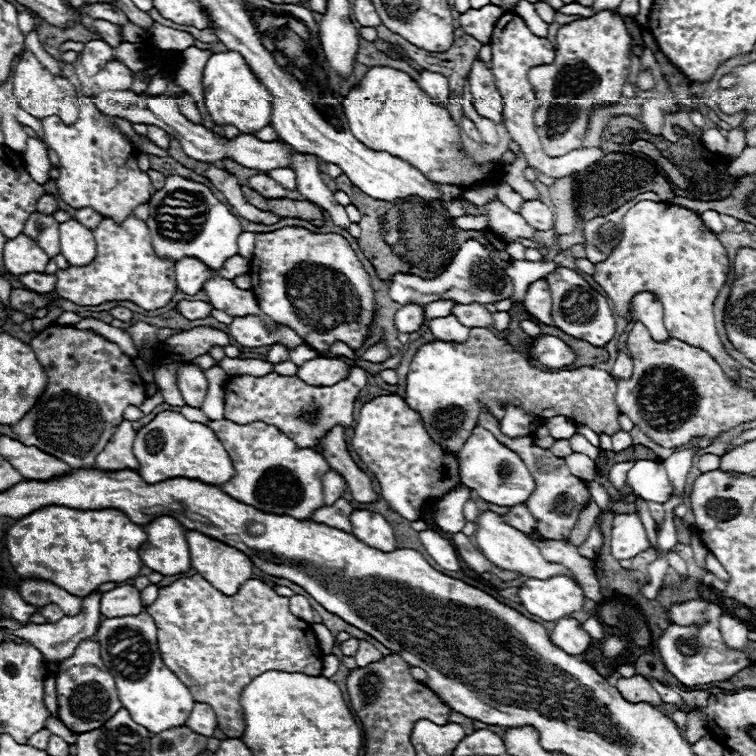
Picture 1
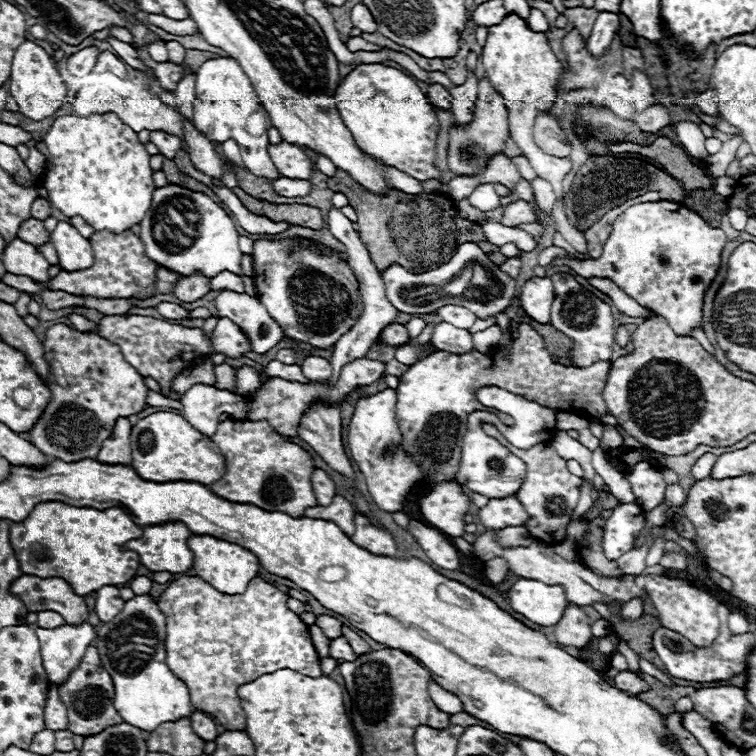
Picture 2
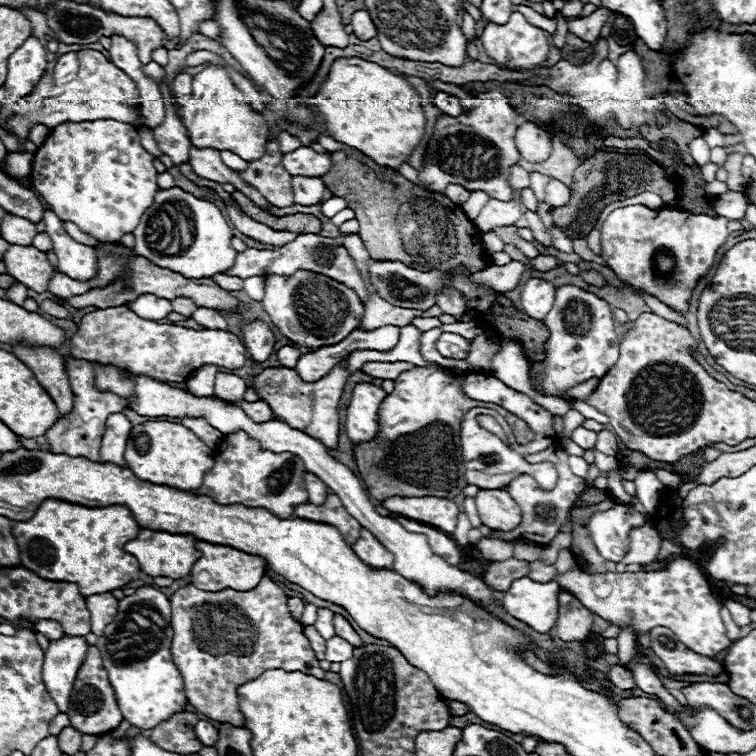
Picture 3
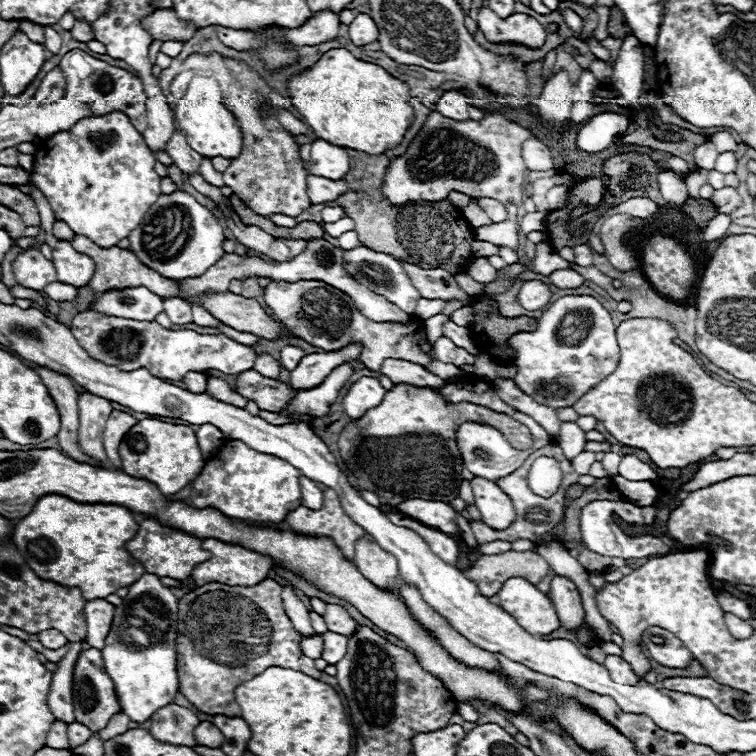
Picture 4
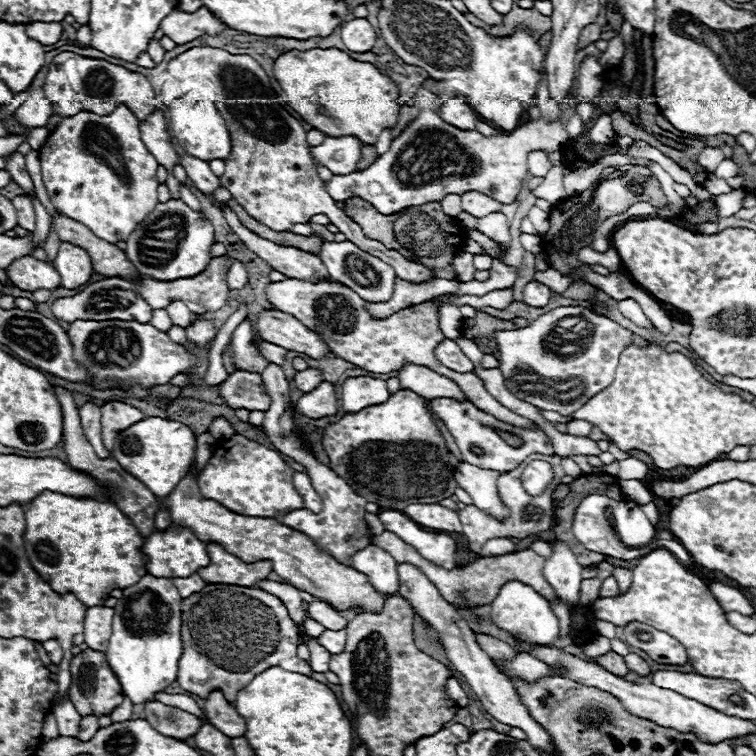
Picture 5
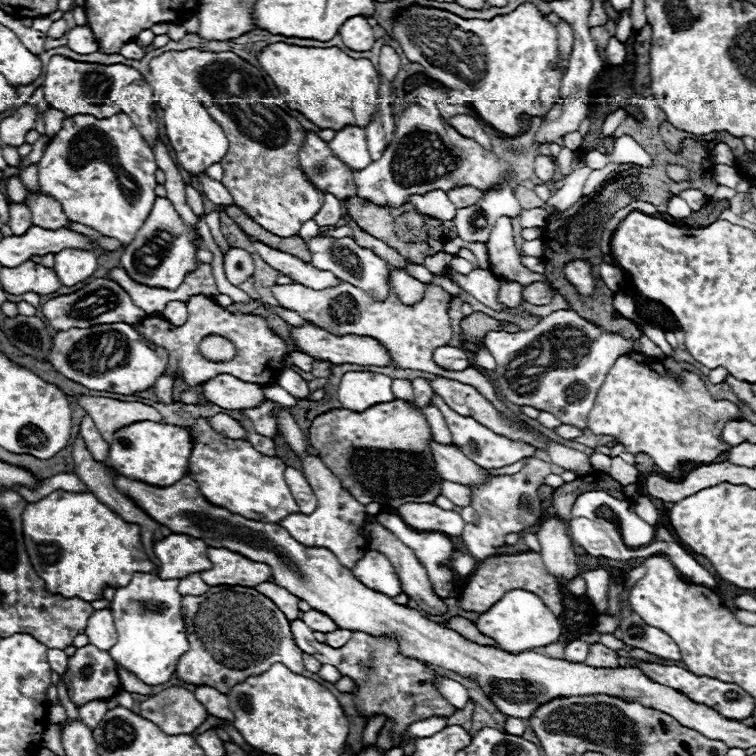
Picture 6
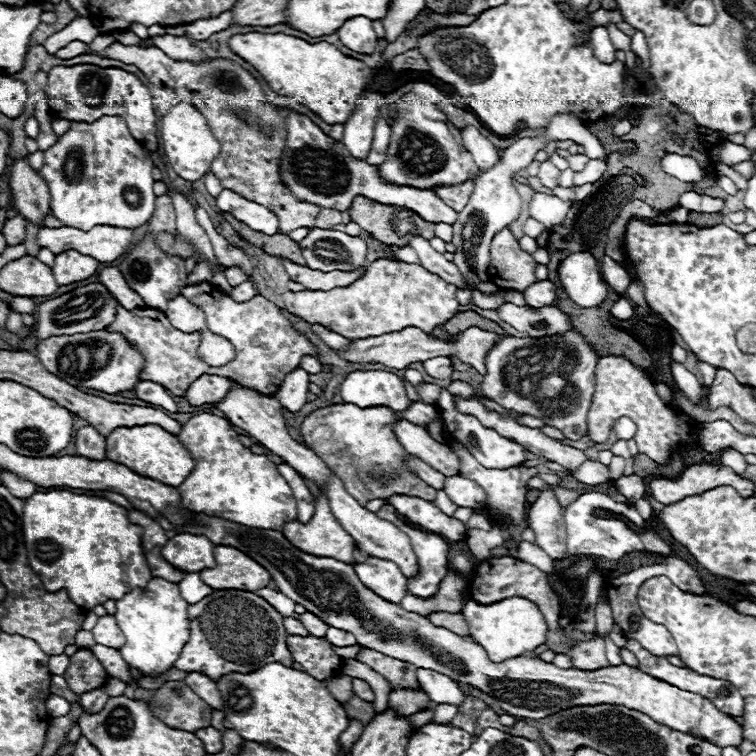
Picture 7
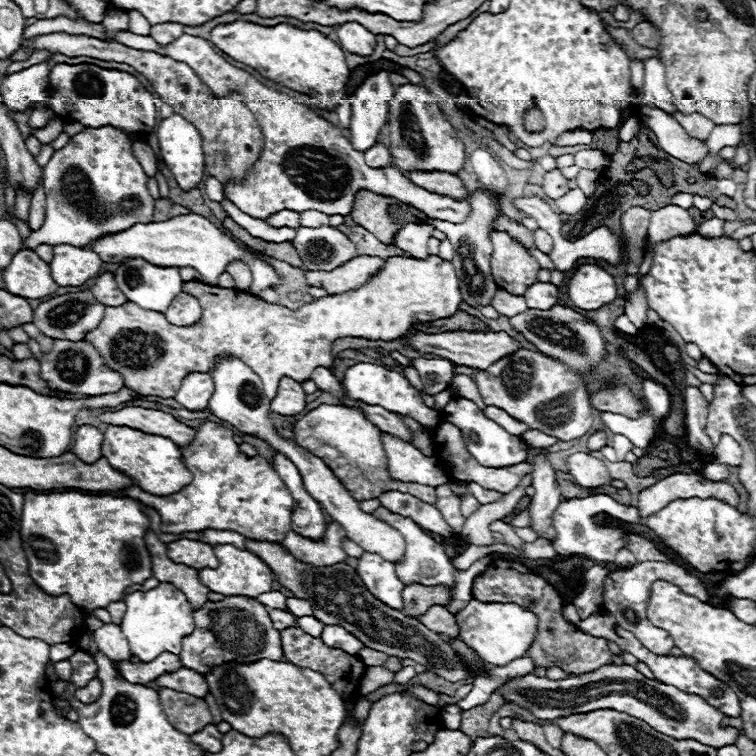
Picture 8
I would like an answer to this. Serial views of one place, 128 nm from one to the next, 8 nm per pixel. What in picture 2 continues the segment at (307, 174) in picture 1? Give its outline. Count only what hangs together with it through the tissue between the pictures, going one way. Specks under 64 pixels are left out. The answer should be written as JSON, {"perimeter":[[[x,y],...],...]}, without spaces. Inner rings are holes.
{"perimeter":[[[330,208],[330,214],[328,214],[328,226],[330,226],[330,232],[336,240],[340,240],[344,246],[346,246],[346,260],[348,260],[348,266],[352,268],[356,280],[358,280],[358,286],[360,286],[360,294],[362,294],[362,302],[364,302],[364,308],[362,308],[362,314],[358,318],[358,322],[352,326],[350,332],[346,332],[336,344],[334,344],[334,352],[332,352],[332,374],[328,380],[322,380],[320,384],[330,388],[330,386],[336,386],[338,378],[340,378],[340,372],[342,368],[352,362],[352,360],[358,360],[360,356],[366,356],[366,352],[370,350],[374,338],[380,334],[380,330],[392,322],[396,322],[398,318],[398,310],[388,302],[386,294],[384,294],[384,284],[382,284],[382,278],[380,278],[380,272],[378,268],[374,266],[374,262],[370,260],[368,256],[368,250],[364,248],[362,240],[360,240],[360,234],[352,228],[352,220],[348,220],[340,210],[336,208]]]}

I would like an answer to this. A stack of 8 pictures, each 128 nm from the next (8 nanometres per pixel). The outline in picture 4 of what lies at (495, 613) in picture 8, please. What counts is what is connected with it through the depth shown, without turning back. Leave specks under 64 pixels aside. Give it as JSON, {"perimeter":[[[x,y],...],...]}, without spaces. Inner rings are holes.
{"perimeter":[[[510,578],[498,592],[498,604],[534,636],[548,636],[560,628],[554,604],[524,578]]]}

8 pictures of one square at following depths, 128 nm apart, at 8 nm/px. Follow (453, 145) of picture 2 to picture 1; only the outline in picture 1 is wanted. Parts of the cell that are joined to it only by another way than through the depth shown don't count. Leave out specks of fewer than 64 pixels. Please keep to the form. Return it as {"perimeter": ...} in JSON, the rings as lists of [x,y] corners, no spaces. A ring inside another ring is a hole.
{"perimeter":[[[476,60],[470,68],[470,94],[474,108],[482,118],[492,120],[494,124],[502,122],[502,98],[496,90],[490,68],[482,60]]]}

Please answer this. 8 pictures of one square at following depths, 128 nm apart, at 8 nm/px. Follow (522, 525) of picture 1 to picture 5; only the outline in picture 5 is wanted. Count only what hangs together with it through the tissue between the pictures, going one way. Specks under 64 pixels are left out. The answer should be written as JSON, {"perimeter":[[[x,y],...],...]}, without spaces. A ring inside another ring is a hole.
{"perimeter":[[[460,462],[458,468],[454,470],[454,478],[460,488],[464,488],[470,496],[472,502],[480,508],[486,510],[488,514],[496,518],[504,518],[508,510],[502,506],[496,490],[496,480],[500,472],[496,470],[484,470],[478,466],[472,466],[468,462]]]}

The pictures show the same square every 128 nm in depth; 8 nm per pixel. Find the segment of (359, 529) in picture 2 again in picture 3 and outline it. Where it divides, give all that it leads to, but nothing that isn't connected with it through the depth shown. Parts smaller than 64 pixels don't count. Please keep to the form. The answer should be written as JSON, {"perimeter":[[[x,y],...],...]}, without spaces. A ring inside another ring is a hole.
{"perimeter":[[[366,528],[360,530],[360,538],[352,546],[352,550],[370,568],[392,570],[392,566],[394,566],[394,556]]]}

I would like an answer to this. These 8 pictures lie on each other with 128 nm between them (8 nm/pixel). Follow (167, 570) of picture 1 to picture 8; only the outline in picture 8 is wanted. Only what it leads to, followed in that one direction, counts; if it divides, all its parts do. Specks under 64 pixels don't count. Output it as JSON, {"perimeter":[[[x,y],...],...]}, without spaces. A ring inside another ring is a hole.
{"perimeter":[[[180,538],[180,540],[166,544],[166,548],[168,548],[168,558],[176,564],[186,564],[186,566],[196,568],[196,570],[218,566],[218,560],[212,552],[212,546],[206,542]]]}

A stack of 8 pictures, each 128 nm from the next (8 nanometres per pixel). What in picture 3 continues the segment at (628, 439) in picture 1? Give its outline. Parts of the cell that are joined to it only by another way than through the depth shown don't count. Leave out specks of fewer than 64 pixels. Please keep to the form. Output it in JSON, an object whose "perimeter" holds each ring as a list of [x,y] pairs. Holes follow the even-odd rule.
{"perimeter":[[[602,430],[598,432],[598,442],[596,442],[596,450],[608,456],[614,456],[618,452],[618,440],[610,430]]]}

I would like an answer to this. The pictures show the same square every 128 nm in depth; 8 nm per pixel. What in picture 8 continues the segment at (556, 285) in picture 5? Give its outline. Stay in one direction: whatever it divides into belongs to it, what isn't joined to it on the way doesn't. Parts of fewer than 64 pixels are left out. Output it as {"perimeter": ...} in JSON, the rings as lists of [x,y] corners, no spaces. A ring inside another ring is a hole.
{"perimeter":[[[492,232],[490,240],[494,244],[492,274],[496,276],[496,284],[510,294],[522,296],[526,288],[536,282],[540,264],[524,248],[520,248],[520,244],[510,240],[506,232]]]}

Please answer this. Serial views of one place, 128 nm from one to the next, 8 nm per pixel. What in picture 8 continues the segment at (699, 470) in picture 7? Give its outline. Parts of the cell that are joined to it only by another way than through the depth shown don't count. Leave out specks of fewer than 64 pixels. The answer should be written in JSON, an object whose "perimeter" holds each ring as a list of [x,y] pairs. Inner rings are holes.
{"perimeter":[[[672,474],[648,488],[644,488],[638,494],[638,514],[640,518],[648,518],[662,510],[666,504],[678,498],[716,498],[730,506],[736,506],[740,502],[740,496],[730,484],[722,482],[710,482],[702,478],[700,474]]]}

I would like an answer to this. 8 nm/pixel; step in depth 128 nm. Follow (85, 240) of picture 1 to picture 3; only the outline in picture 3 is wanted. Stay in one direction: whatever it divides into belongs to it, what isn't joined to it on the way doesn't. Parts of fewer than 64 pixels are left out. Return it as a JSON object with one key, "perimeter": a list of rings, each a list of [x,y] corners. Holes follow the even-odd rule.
{"perimeter":[[[44,210],[44,224],[46,234],[52,240],[52,248],[58,256],[58,272],[80,282],[92,280],[98,272],[98,260],[94,248],[72,240],[62,228],[64,222],[52,210]]]}

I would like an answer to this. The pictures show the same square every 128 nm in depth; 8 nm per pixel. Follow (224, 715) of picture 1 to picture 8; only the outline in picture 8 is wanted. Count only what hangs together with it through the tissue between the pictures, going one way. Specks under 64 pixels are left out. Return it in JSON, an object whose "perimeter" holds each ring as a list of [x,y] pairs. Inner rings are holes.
{"perimeter":[[[226,596],[224,602],[208,602],[204,608],[194,612],[196,628],[184,636],[180,660],[182,666],[192,668],[200,674],[210,672],[214,666],[224,662],[254,662],[260,658],[282,660],[280,632],[272,628],[272,620],[266,608],[248,596]]]}

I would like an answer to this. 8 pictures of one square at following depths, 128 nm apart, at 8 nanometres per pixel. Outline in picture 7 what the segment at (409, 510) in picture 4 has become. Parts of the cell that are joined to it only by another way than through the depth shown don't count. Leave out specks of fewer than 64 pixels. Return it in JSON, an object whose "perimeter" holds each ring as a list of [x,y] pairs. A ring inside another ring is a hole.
{"perimeter":[[[394,494],[388,498],[388,504],[392,504],[396,508],[398,514],[402,514],[406,520],[410,520],[412,524],[440,534],[450,542],[458,542],[466,538],[466,526],[450,516],[444,516],[434,502],[416,498],[416,496],[404,496],[404,494]]]}

